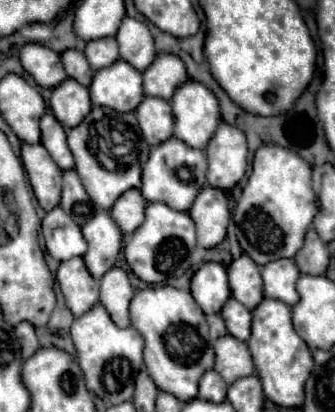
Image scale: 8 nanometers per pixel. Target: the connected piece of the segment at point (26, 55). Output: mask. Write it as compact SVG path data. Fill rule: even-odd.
M25 44L21 48L21 64L33 80L45 88L55 88L67 78L61 64L61 54L41 44Z

